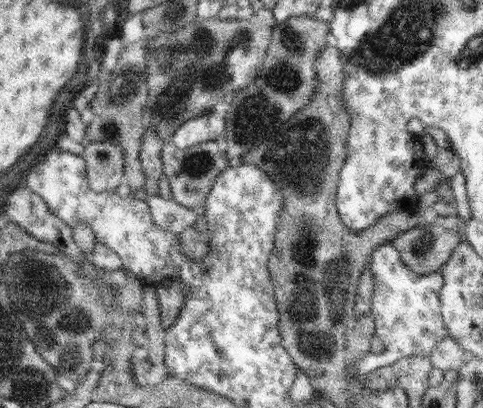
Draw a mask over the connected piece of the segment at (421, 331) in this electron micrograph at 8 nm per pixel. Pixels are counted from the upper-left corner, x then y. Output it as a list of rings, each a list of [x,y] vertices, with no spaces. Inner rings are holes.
[[[384,242],[375,248],[367,266],[375,275],[371,306],[375,336],[383,342],[384,349],[379,354],[368,352],[366,356],[352,362],[353,375],[360,386],[370,372],[393,365],[403,357],[423,355],[429,358],[434,346],[448,337],[448,329],[441,313],[444,282],[440,270],[430,274],[417,274],[404,264],[391,242]]]

